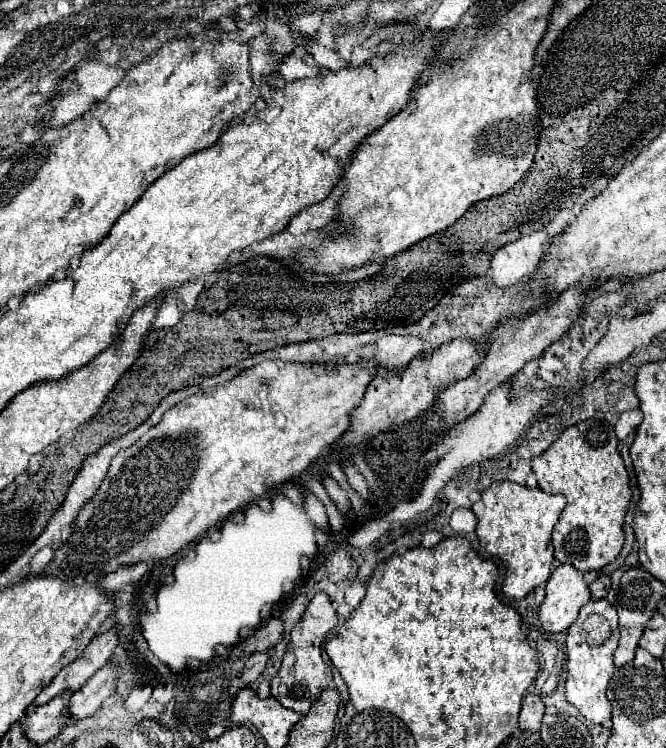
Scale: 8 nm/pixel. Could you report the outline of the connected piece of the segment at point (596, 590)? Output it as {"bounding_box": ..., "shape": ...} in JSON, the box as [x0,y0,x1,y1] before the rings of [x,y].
{"bounding_box":[589,574,611,598],"shape":[[[601,574],[595,582],[589,584],[589,588],[591,588],[591,596],[593,598],[605,598],[607,592],[609,592],[609,588],[611,588],[611,578],[605,576],[605,574]]]}

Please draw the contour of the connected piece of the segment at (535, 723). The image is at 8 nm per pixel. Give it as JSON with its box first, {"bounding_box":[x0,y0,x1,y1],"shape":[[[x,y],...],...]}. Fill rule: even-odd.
{"bounding_box":[519,694,545,732],"shape":[[[533,694],[525,696],[523,708],[521,708],[521,714],[519,714],[519,728],[537,732],[541,728],[543,714],[545,714],[545,704],[543,704],[541,696],[533,696]]]}

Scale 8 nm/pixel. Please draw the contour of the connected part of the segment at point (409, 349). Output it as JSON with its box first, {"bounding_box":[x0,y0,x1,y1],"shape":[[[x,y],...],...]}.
{"bounding_box":[361,336,423,370],"shape":[[[383,336],[375,344],[363,348],[361,360],[373,358],[379,366],[389,370],[403,368],[411,358],[415,358],[423,348],[423,340],[417,336]]]}

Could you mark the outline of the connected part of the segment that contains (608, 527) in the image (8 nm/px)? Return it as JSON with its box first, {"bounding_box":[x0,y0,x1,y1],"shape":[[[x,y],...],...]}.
{"bounding_box":[531,418,633,572],"shape":[[[591,418],[563,430],[541,456],[531,460],[539,488],[545,492],[561,492],[567,498],[565,512],[553,530],[553,546],[555,558],[573,564],[579,572],[601,570],[623,548],[623,520],[633,494],[629,472],[617,444],[613,426]]]}

